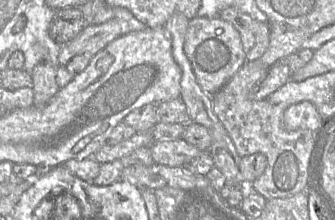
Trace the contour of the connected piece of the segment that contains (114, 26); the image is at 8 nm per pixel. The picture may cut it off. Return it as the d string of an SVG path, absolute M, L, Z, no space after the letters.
M118 19L87 25L75 38L60 44L58 64L67 65L72 57L84 53L95 55L120 36L122 36L122 26Z

